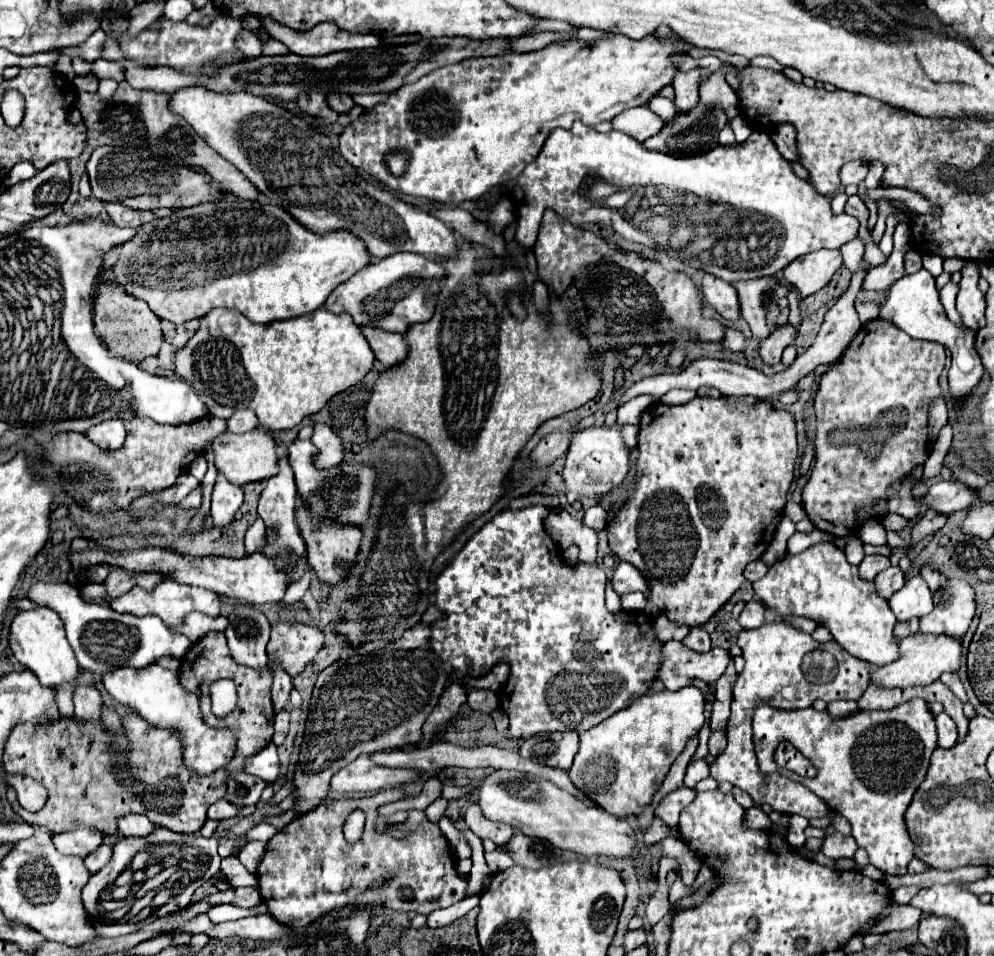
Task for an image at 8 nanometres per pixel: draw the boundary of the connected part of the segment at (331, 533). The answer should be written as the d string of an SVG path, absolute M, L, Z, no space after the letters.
M300 505L296 509L296 515L298 515L296 521L298 521L300 533L302 533L302 537L306 541L306 547L308 547L306 559L308 559L310 569L326 585L342 583L346 579L346 575L350 573L350 569L356 565L360 543L362 543L360 529L358 527L344 527L344 525L338 525L338 523L332 523L332 521L324 521L324 523L314 525L310 521L310 513L308 513L308 509L304 505Z

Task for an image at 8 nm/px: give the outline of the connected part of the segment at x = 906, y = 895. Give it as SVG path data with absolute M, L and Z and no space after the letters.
M898 887L894 893L892 893L892 897L894 897L894 901L896 903L910 903L910 899L914 897L914 893L918 893L918 889L920 887Z

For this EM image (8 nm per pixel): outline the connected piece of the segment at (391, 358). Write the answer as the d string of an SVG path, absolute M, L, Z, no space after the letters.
M364 327L362 329L364 337L368 339L374 357L386 367L396 367L398 363L406 361L408 357L408 343L404 339L404 335L394 335L382 329L374 329L374 327Z

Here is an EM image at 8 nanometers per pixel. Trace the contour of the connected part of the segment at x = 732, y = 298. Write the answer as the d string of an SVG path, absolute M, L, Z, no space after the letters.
M706 273L702 277L700 291L702 291L706 303L712 305L724 319L734 321L734 319L740 317L738 295L736 295L736 289L730 283L726 283L726 281L722 281L722 279Z

